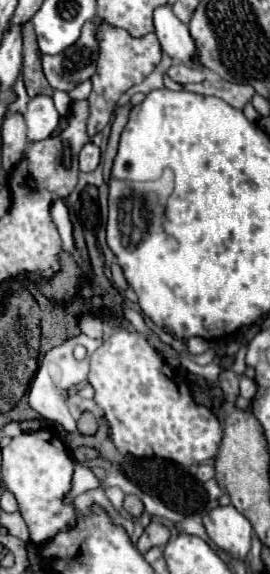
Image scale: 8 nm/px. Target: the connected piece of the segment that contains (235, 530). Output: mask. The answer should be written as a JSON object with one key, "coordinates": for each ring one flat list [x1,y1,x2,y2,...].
{"coordinates":[[231,504,215,506,203,516,207,536,227,554,247,558,251,548,251,522,239,514]]}

